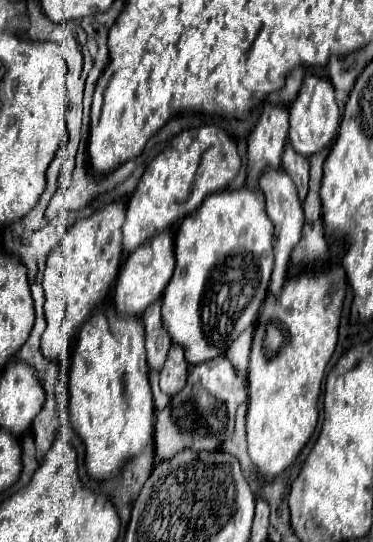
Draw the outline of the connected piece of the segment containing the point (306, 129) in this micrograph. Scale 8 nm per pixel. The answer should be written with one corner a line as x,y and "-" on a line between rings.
308,75
304,79
304,85
296,97
296,101
290,107
290,143
292,147
304,155
304,157
312,157
314,153
322,151
328,143
332,143
332,139
336,137
338,131
338,123
340,123
340,111
334,99
334,87
328,79
322,79
318,75

